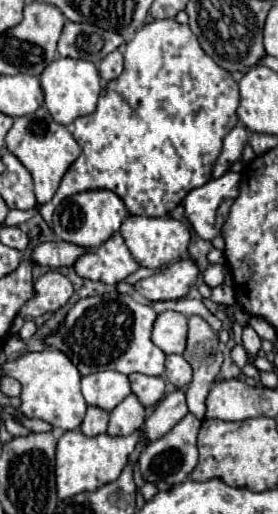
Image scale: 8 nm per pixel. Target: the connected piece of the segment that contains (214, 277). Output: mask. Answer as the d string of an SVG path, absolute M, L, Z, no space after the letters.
M209 265L207 267L207 271L205 271L205 283L211 287L211 289L215 289L215 287L219 287L221 283L225 283L225 273L223 273L223 265Z

